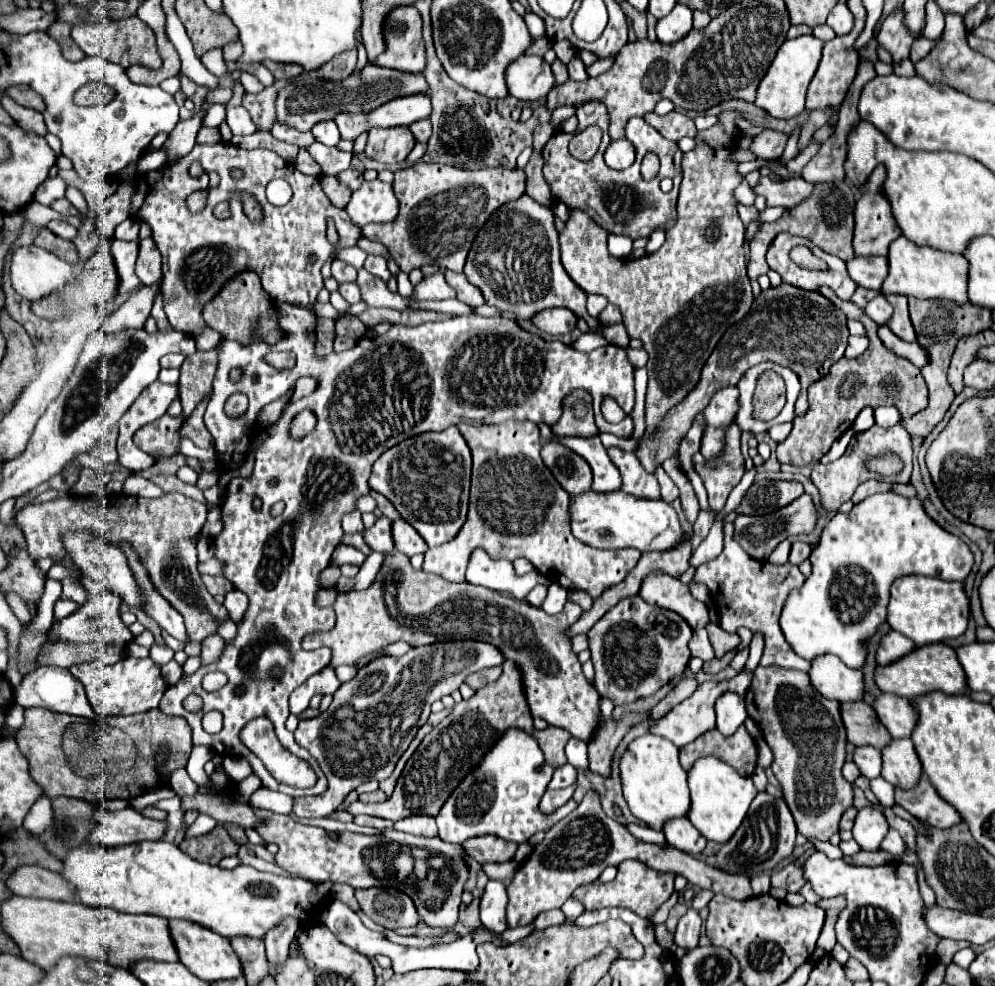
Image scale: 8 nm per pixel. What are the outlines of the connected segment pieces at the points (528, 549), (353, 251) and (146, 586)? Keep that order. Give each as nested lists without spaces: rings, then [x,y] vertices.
[[[511,419],[501,425],[473,427],[459,423],[457,427],[473,455],[469,515],[453,541],[425,553],[423,571],[435,573],[445,581],[465,581],[471,551],[483,547],[491,559],[515,561],[517,557],[525,557],[551,581],[567,589],[583,589],[593,599],[627,577],[641,557],[639,551],[629,549],[625,555],[611,555],[573,537],[571,515],[567,511],[571,495],[545,467],[539,455],[541,435],[535,423]]]
[[[357,246],[341,249],[341,251],[336,253],[335,258],[341,259],[343,255],[345,255],[345,262],[353,265],[355,269],[361,269],[361,267],[363,267],[363,261],[365,261],[365,257],[367,257]]]
[[[125,543],[121,547],[123,547],[123,551],[127,555],[127,561],[129,561],[129,565],[131,565],[131,569],[133,569],[133,573],[135,573],[135,577],[137,577],[141,589],[143,589],[143,593],[145,593],[145,601],[147,601],[145,613],[151,615],[161,625],[161,629],[167,631],[171,637],[179,639],[185,645],[191,643],[191,639],[187,639],[187,631],[185,631],[185,625],[183,625],[183,617],[153,589],[153,585],[151,585],[151,581],[147,577],[147,571],[139,563],[135,551],[129,545],[125,545]]]

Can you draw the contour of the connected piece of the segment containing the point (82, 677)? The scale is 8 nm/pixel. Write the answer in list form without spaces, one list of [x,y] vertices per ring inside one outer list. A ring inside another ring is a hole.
[[[127,657],[127,667],[103,665],[101,661],[89,661],[73,665],[71,675],[75,675],[83,685],[87,699],[97,715],[137,715],[149,709],[155,709],[167,689],[167,681],[161,675],[161,665],[153,659],[133,659]],[[105,675],[111,675],[105,683]]]

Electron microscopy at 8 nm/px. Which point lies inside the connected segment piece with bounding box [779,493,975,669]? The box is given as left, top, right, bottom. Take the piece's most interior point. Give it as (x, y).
(886, 536)

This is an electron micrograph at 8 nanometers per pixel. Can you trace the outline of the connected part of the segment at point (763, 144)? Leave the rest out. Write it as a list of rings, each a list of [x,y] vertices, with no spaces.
[[[765,129],[763,133],[759,133],[759,135],[753,139],[751,151],[753,151],[757,157],[763,157],[763,159],[775,159],[777,155],[783,153],[783,147],[787,145],[787,139],[789,139],[787,133],[773,131],[773,129]]]

